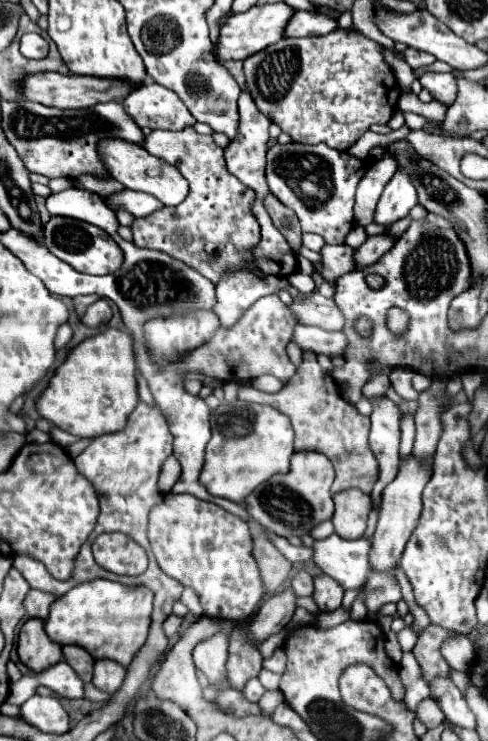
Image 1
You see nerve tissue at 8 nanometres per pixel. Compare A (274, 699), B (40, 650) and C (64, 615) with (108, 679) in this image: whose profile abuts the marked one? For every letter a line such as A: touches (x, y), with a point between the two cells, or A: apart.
A: apart
B: apart
C: touches (113, 660)

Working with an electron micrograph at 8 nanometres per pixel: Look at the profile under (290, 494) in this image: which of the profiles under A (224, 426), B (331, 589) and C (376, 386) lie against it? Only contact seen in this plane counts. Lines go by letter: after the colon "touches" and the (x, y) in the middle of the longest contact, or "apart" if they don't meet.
A: touches (269, 478)
B: apart
C: apart

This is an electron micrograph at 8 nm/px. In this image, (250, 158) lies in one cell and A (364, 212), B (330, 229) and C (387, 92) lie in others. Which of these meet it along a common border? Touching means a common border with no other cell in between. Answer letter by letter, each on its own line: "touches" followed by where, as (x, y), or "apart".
A: apart
B: touches (264, 170)
C: touches (257, 107)

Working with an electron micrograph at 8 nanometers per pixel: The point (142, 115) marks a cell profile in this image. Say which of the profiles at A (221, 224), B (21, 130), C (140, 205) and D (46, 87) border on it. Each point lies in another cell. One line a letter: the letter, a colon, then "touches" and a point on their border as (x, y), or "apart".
A: touches (169, 129)
B: touches (131, 117)
C: apart
D: touches (131, 92)

